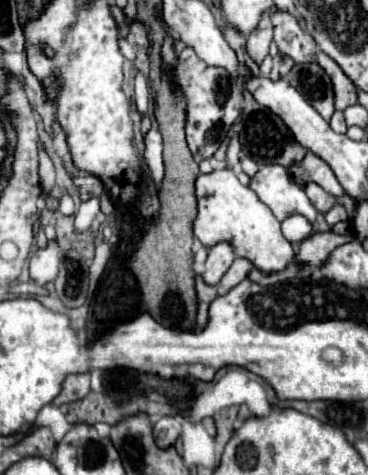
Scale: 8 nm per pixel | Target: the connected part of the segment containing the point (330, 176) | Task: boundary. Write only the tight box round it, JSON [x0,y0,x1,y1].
[287,152,345,198]

